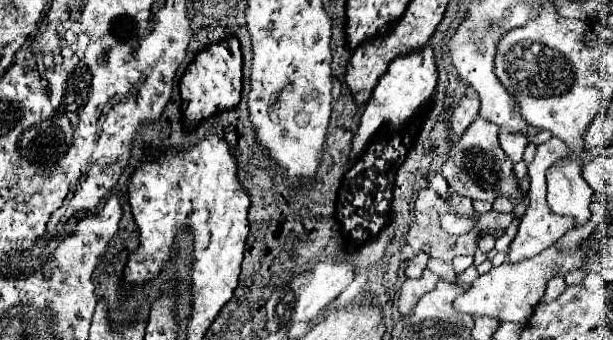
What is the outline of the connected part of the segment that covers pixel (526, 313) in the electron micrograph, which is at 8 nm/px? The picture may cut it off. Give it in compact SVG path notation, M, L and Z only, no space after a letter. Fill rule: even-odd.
M556 246L546 248L542 254L522 260L518 264L502 264L498 268L492 268L488 274L478 276L470 288L460 294L454 300L454 310L470 316L488 316L498 322L520 322L526 324L534 306L540 302L544 290L546 290L546 280L552 274L566 274L568 270L576 270L584 266L584 252L586 246L578 246L576 250L562 254Z

